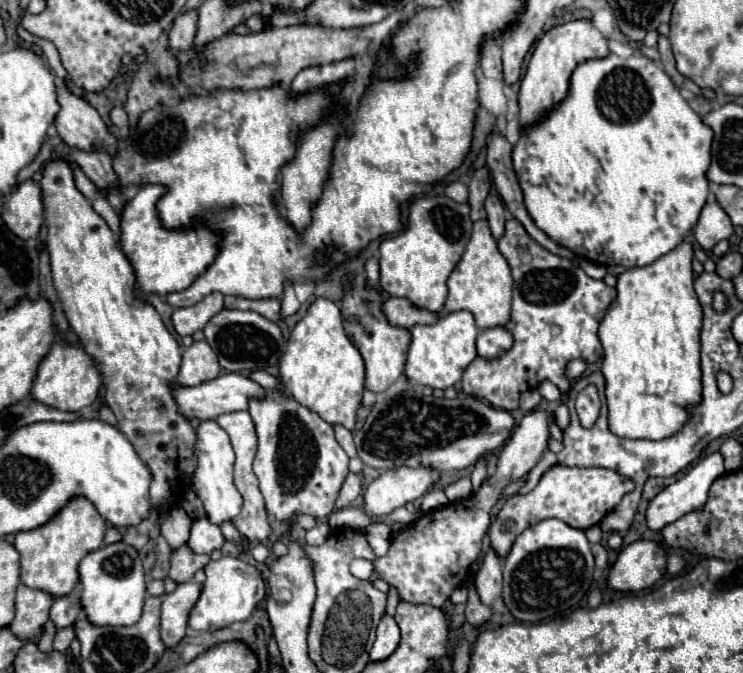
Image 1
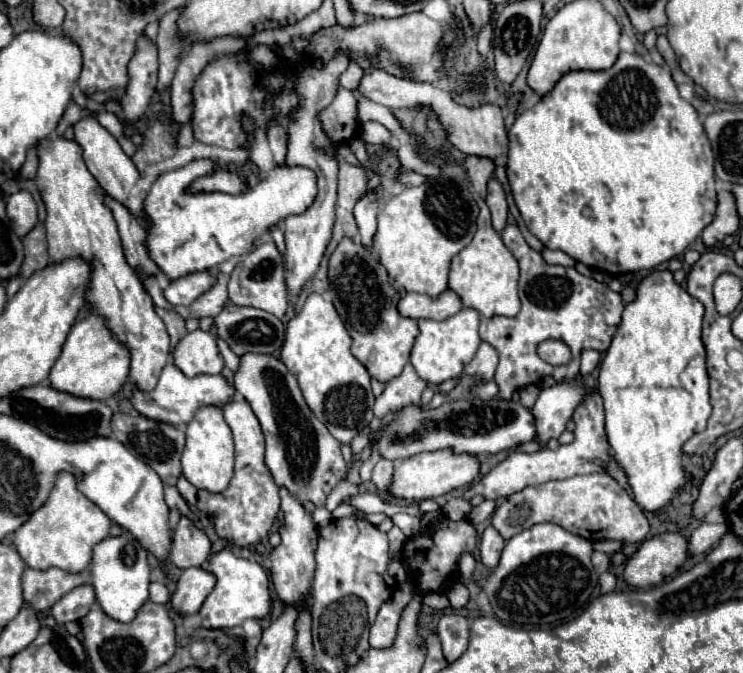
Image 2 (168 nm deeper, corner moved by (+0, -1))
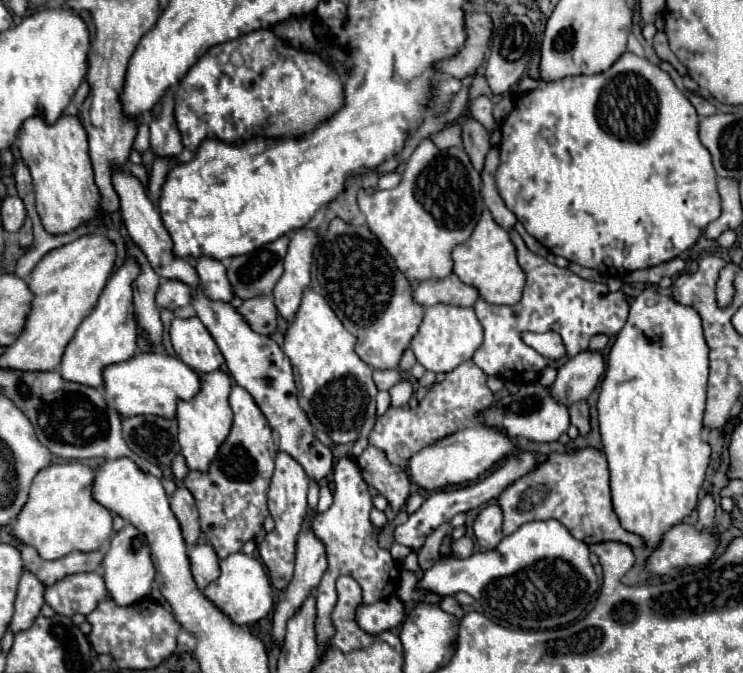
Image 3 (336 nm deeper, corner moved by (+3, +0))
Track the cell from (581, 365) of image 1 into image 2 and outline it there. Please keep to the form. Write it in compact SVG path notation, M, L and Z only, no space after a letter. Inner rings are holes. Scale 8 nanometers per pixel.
M586 350L582 352L582 362L580 362L580 374L590 374L600 362L600 354L596 350Z

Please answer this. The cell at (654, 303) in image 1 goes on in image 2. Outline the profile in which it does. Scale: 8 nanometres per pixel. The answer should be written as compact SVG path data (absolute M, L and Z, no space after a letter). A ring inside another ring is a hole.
M652 270L636 286L636 298L626 304L618 330L600 364L598 390L604 398L606 434L614 452L614 460L626 470L628 482L634 490L634 500L642 510L656 512L666 506L676 490L684 484L686 472L682 468L682 444L696 432L706 428L712 406L708 396L706 352L702 344L702 316L704 306L690 296L666 270Z

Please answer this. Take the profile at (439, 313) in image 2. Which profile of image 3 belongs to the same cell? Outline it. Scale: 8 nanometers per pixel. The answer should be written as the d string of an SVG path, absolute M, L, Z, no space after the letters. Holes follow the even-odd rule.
M455 273L443 279L427 279L419 283L415 289L415 301L419 301L423 307L431 307L435 303L473 307L477 299L479 299L477 289L459 281Z

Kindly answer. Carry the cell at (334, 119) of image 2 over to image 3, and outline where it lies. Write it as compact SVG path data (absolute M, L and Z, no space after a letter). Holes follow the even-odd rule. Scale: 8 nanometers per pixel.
M259 29L237 37L235 41L211 47L181 79L173 97L175 121L181 131L183 145L195 153L207 137L219 137L221 141L245 141L253 135L287 137L307 133L307 129L313 129L319 121L323 121L323 117L331 117L331 113L343 105L343 83L337 71L331 69L317 53L295 49L283 43L271 29Z

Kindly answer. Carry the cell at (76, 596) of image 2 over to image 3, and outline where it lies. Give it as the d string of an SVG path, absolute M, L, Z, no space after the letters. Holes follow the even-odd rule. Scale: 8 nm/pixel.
M73 573L57 583L45 587L45 603L49 603L59 615L91 613L95 605L107 597L107 587L101 573Z

